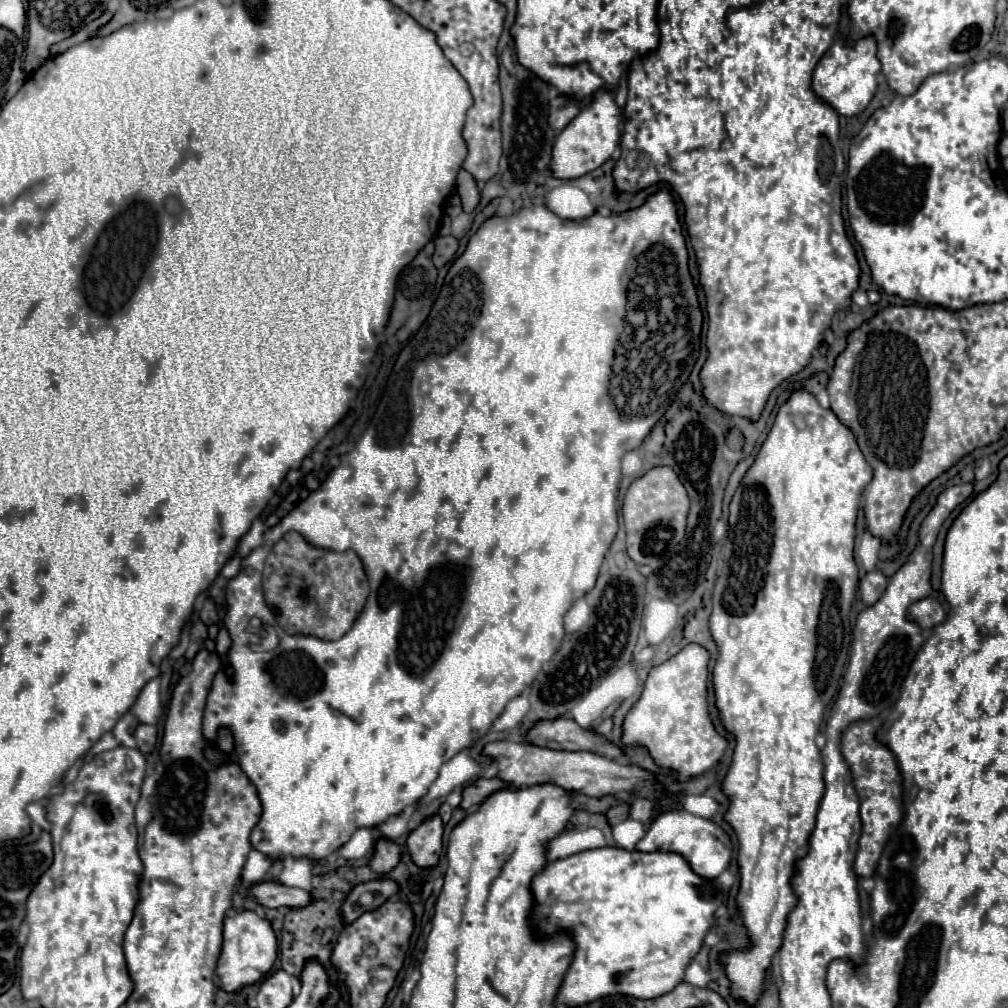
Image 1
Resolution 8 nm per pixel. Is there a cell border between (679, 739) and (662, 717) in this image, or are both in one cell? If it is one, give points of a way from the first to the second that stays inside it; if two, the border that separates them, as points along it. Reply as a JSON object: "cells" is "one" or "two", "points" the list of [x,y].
{"cells":"one","points":[[672,738],[666,742]]}

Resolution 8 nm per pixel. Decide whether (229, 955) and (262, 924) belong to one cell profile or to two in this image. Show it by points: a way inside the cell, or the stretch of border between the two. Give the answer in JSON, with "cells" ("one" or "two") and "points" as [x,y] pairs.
{"cells":"one","points":[[240,965],[257,940]]}

